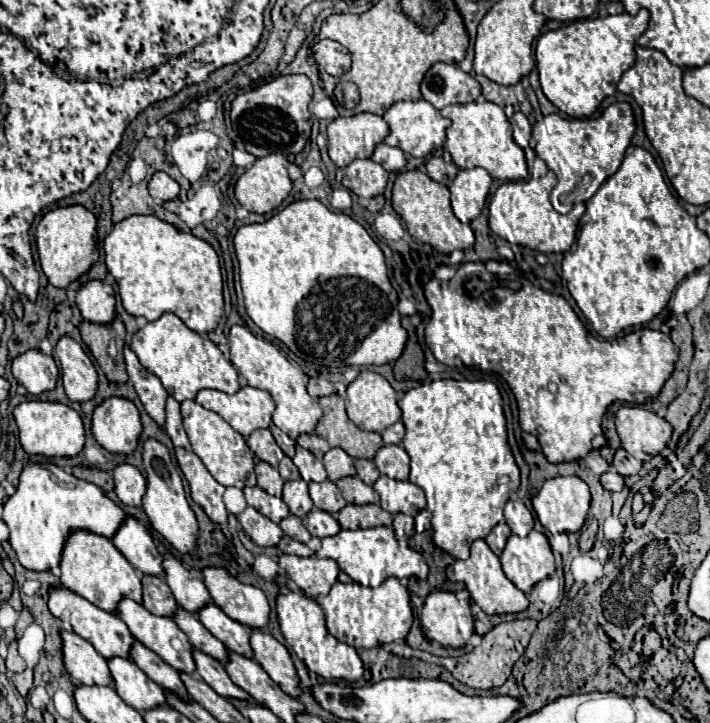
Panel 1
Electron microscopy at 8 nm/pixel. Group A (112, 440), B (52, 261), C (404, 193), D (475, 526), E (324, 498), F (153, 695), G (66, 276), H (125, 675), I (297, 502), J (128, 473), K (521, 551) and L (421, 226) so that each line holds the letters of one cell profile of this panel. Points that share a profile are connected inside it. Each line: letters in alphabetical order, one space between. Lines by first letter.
A
B G
C L
D
E
F H
I
J
K

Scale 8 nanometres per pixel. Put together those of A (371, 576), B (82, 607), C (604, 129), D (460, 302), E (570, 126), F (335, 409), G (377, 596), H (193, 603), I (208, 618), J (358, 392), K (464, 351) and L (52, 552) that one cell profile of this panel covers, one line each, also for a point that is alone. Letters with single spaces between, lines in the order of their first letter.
A
B
C E
D K
F
G
H
I
J
L

